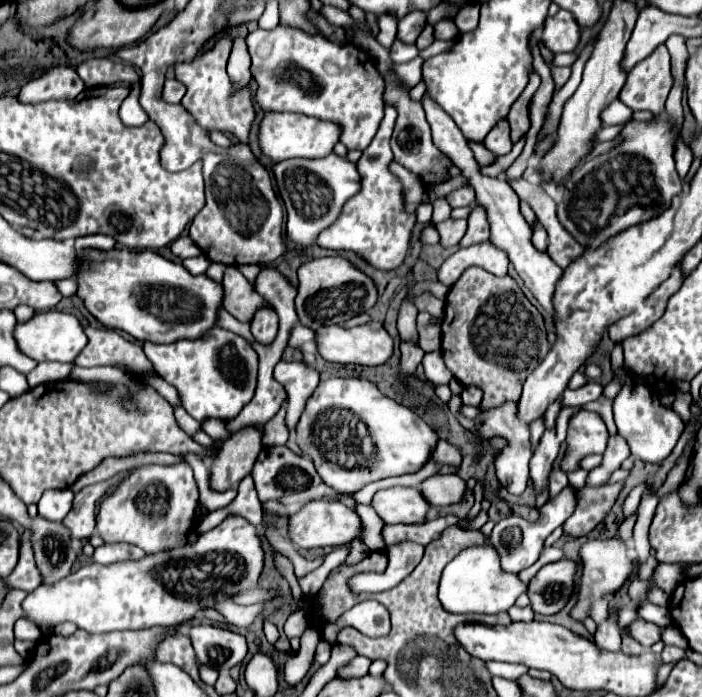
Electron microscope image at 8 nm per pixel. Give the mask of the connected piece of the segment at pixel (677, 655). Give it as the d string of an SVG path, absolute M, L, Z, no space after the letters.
M665 646L663 654L661 654L661 660L663 660L665 664L679 662L679 660L683 660L683 658L685 658L685 650L679 650L679 648L675 648L675 646Z

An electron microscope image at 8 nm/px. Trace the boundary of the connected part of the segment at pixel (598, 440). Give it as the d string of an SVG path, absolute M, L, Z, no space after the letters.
M577 412L567 430L567 454L563 470L575 470L577 462L587 454L603 454L607 448L607 426L597 412Z

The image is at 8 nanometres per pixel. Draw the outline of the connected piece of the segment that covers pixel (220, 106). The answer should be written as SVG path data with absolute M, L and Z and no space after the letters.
M223 36L213 48L207 48L205 52L199 52L199 56L193 62L183 62L175 64L175 78L185 84L187 94L183 96L181 104L191 112L197 124L203 124L209 130L219 130L219 132L231 132L237 136L241 142L247 142L251 122L255 118L253 112L253 100L249 88L243 88L233 94L231 80L227 76L227 58L231 52L231 40Z

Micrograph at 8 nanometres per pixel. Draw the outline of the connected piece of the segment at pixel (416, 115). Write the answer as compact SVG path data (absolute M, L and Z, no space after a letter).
M323 6L323 8L321 8L321 14L323 14L333 26L351 28L351 30L355 32L355 38L353 38L355 46L363 48L365 52L369 52L369 54L375 58L375 64L377 64L377 68L379 68L379 72L381 72L381 76L383 76L383 80L385 80L385 84L387 84L385 100L387 100L387 102L393 102L393 104L397 106L397 112L399 112L397 122L395 122L395 130L393 130L393 136L391 136L391 150L393 150L395 162L399 162L401 166L405 166L407 170L411 170L413 174L417 174L425 186L435 186L435 184L445 182L445 180L447 180L447 174L449 174L449 166L451 166L453 162L451 162L443 152L439 152L439 150L435 148L435 144L431 142L431 130L429 130L429 126L427 126L427 120L425 120L425 112L423 112L421 102L413 102L413 100L409 98L409 90L405 90L405 88L401 88L401 86L397 84L397 80L395 80L395 76L393 76L393 72L391 72L393 62L391 62L391 58L389 58L389 50L387 50L387 48L379 48L379 42L371 36L371 28L369 28L369 26L367 26L365 30L359 30L359 28L355 26L353 18L351 18L347 12L343 12L343 10L339 10L339 8Z

